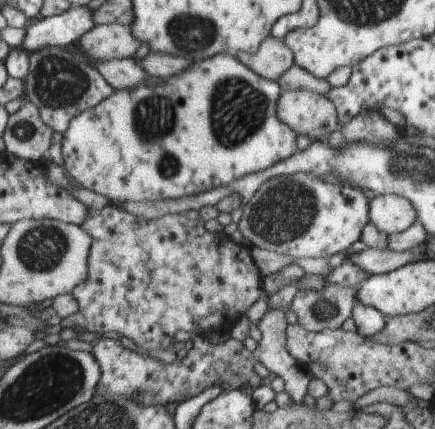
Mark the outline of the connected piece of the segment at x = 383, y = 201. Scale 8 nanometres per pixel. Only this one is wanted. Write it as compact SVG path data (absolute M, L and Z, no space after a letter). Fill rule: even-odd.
M381 194L371 200L370 230L397 234L411 228L417 220L418 211L405 196Z

